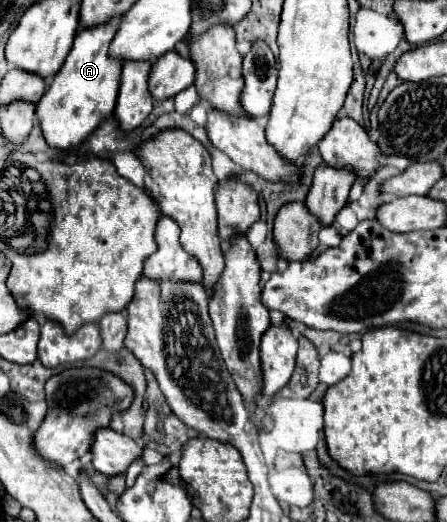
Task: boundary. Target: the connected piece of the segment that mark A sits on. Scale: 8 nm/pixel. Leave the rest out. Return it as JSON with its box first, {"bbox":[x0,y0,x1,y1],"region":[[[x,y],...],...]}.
{"bbox":[37,20,123,150],"region":[[[111,20],[107,24],[97,24],[77,32],[75,44],[61,70],[51,78],[47,92],[37,102],[37,116],[49,146],[59,150],[79,146],[113,112],[123,66],[121,60],[109,56],[109,44],[117,28],[117,20]]]}

